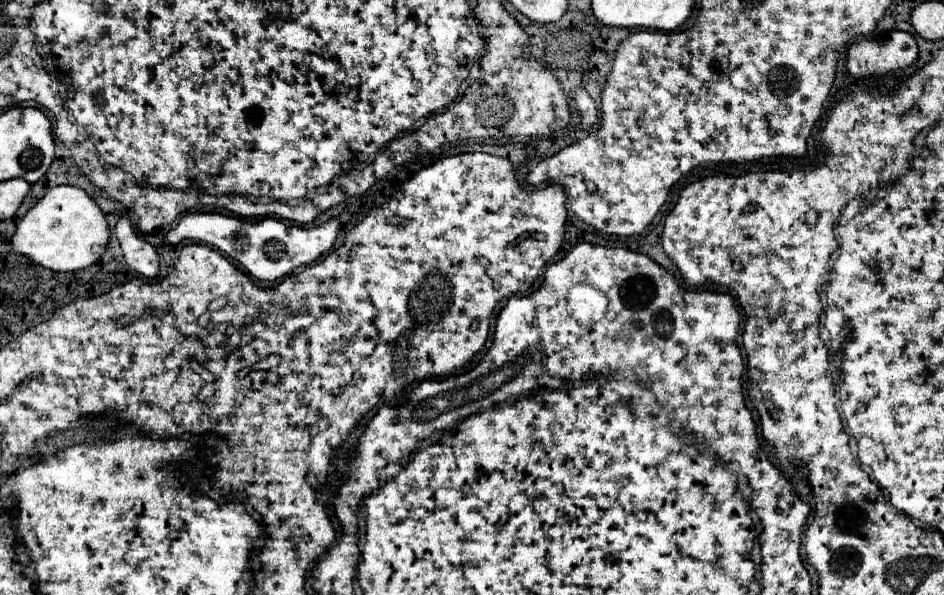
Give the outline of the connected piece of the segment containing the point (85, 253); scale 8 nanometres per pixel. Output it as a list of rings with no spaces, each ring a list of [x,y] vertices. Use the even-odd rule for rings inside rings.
[[[55,186],[55,188],[49,188],[49,192],[19,222],[17,232],[11,240],[11,246],[15,252],[29,256],[43,268],[49,268],[53,272],[75,272],[75,270],[83,270],[83,268],[95,264],[103,256],[103,252],[109,244],[109,236],[111,236],[111,232],[109,232],[105,214],[101,212],[101,208],[95,204],[95,200],[85,190],[81,190],[77,186]]]

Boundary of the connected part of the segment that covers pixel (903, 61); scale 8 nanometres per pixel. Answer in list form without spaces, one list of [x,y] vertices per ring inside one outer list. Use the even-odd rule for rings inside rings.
[[[893,30],[885,36],[859,40],[847,50],[847,70],[855,78],[887,74],[911,66],[917,60],[919,48],[909,32]]]

